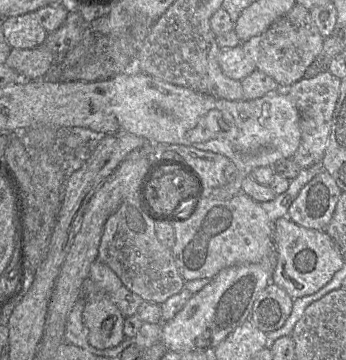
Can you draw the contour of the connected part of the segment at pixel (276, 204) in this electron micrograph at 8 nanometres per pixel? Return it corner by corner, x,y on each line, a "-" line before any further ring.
322,162
301,169
298,176
290,181
289,187
284,193
277,195
271,201
259,202
269,219
274,223
280,217
288,217
290,205
298,196
301,189
323,170

